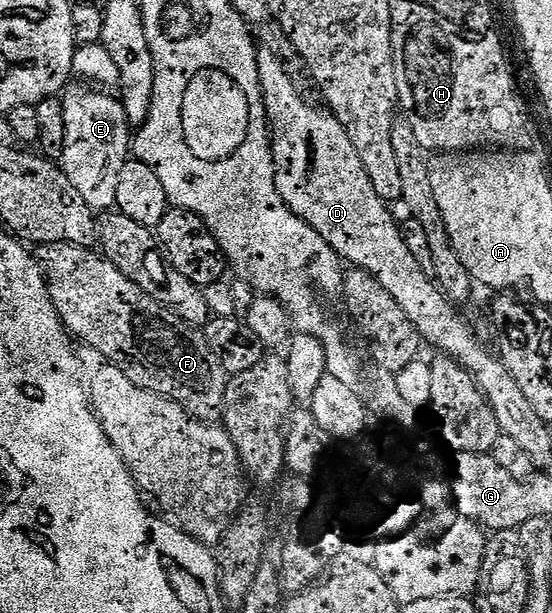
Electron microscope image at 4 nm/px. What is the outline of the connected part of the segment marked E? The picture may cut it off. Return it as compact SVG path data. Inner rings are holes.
M63 95L64 148L60 167L73 188L94 212L106 212L116 206L122 168L132 152L132 127L125 106L115 95Z

